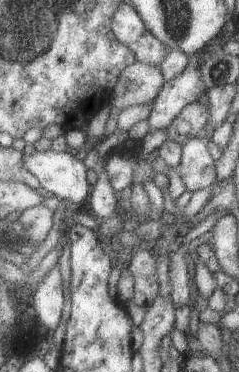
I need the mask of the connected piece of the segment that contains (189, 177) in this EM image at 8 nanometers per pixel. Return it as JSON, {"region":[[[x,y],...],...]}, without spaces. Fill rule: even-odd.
{"region":[[[202,135],[190,137],[181,142],[182,180],[186,189],[190,192],[210,187],[215,179],[215,160],[211,158],[207,150],[207,139]]]}

